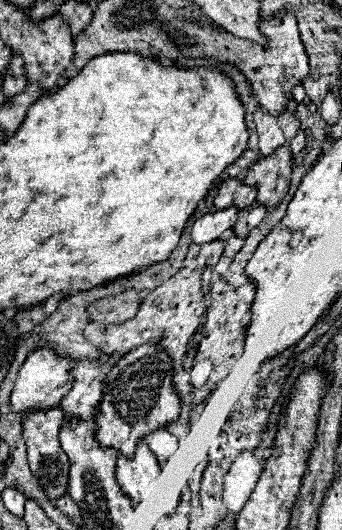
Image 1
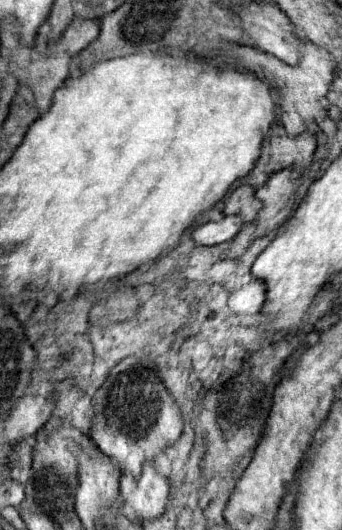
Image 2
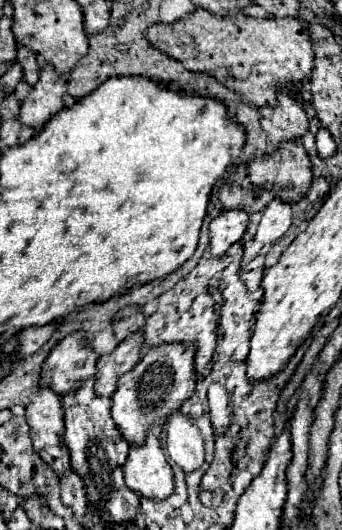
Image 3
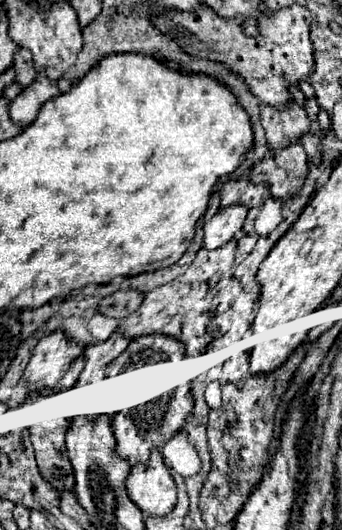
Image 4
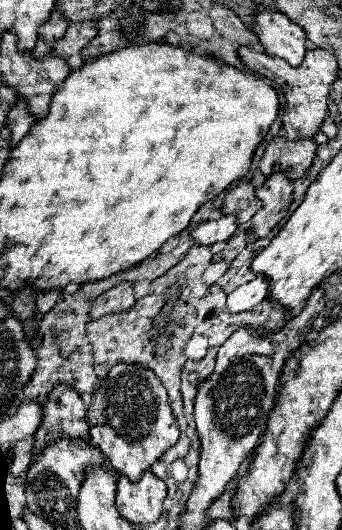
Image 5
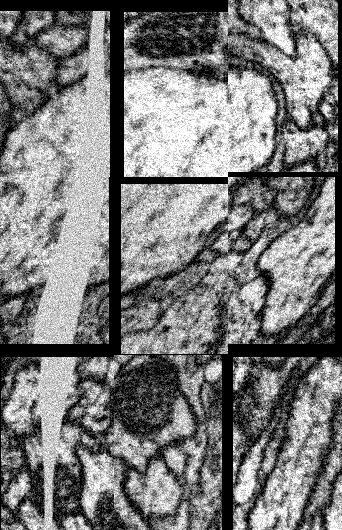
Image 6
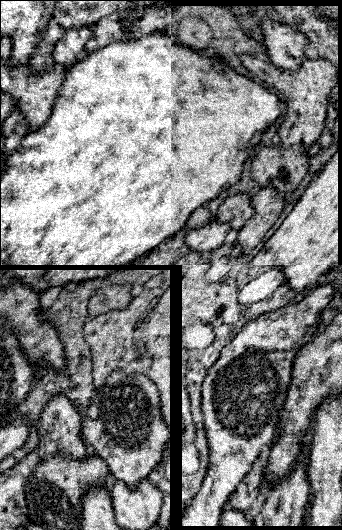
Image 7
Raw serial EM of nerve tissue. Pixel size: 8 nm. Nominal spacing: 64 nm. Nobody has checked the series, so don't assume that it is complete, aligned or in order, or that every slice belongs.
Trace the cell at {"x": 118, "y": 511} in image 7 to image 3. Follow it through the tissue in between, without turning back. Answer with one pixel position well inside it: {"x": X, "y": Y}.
{"x": 148, "y": 474}

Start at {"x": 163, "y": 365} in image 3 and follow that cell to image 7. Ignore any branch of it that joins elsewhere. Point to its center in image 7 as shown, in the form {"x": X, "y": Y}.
{"x": 123, "y": 425}

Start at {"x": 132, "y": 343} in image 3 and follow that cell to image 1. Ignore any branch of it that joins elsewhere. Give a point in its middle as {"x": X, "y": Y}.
{"x": 81, "y": 403}

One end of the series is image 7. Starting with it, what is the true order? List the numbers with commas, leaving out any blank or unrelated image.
7, 5, 2, 6, 1, 4, 3

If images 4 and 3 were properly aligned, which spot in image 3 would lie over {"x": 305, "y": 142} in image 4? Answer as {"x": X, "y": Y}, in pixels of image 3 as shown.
{"x": 308, "y": 151}

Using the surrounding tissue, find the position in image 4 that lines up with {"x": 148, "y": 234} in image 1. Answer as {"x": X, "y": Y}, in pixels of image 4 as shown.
{"x": 155, "y": 237}

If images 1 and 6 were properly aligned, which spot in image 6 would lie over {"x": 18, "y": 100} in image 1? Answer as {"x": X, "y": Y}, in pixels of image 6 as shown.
{"x": 4, "y": 116}

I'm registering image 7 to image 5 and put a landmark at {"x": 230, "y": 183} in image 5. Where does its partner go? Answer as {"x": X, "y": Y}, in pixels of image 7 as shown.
{"x": 226, "y": 188}

